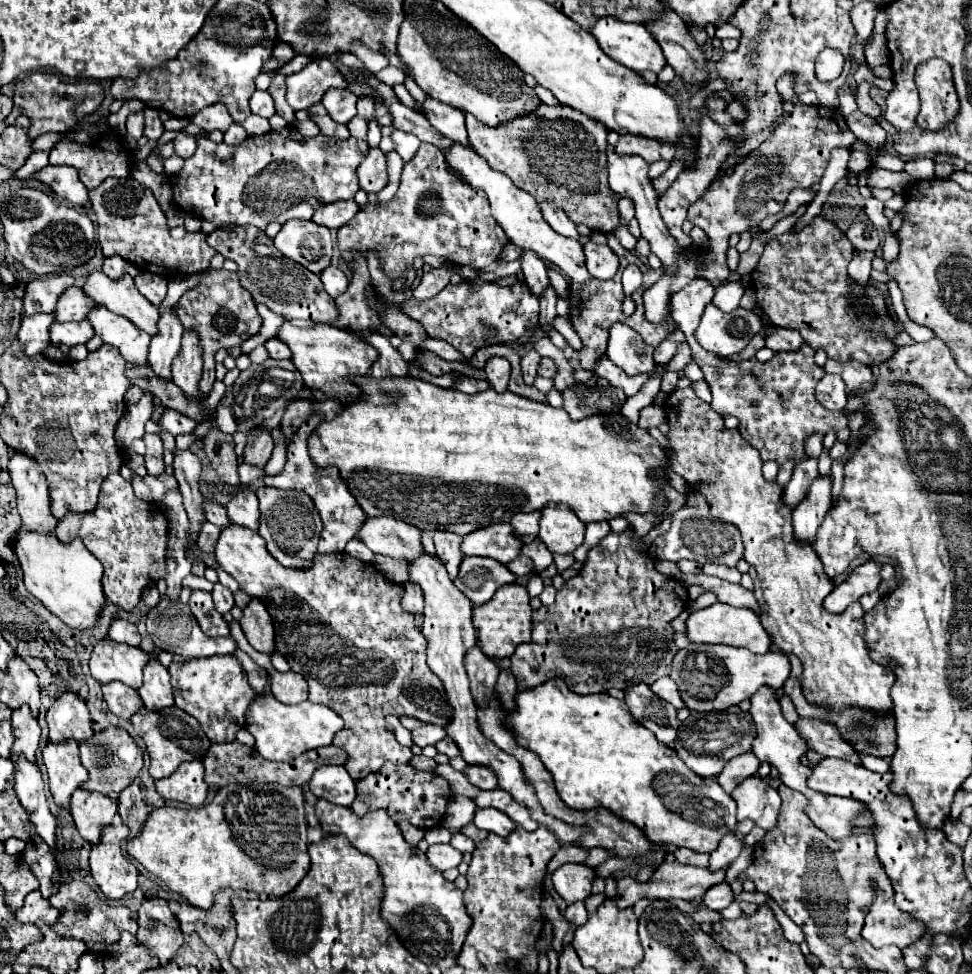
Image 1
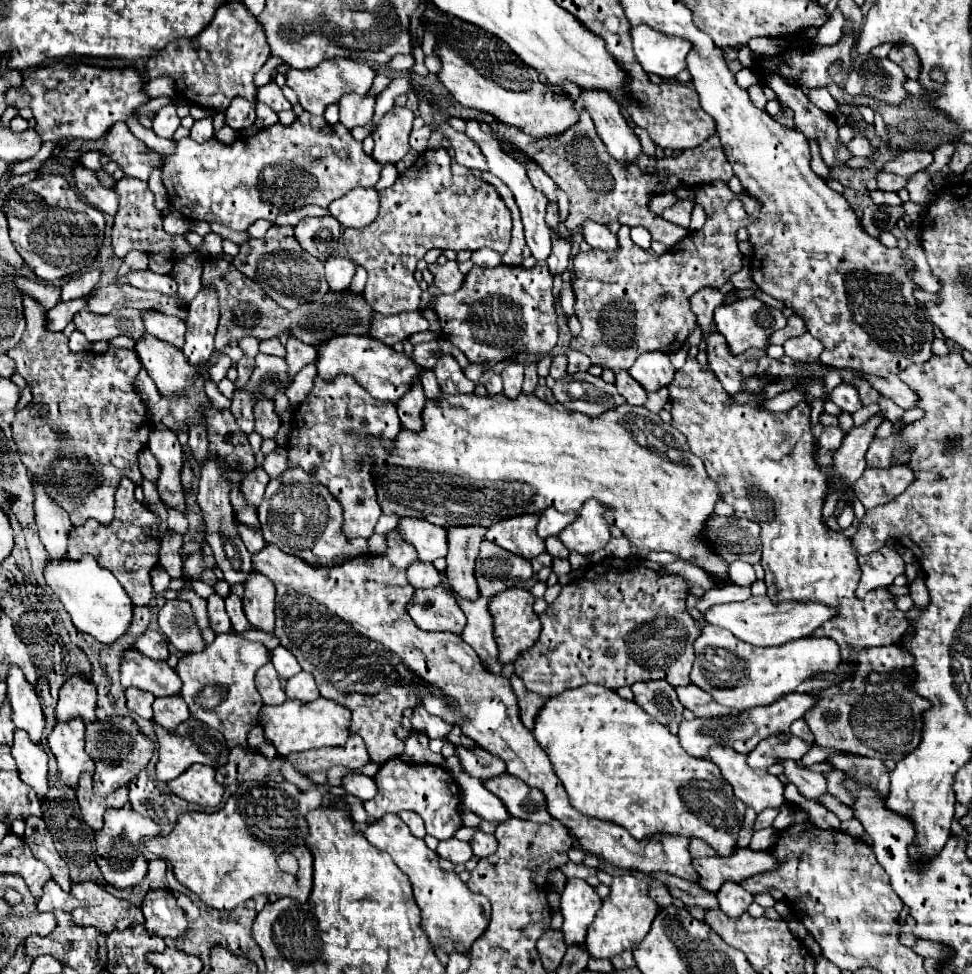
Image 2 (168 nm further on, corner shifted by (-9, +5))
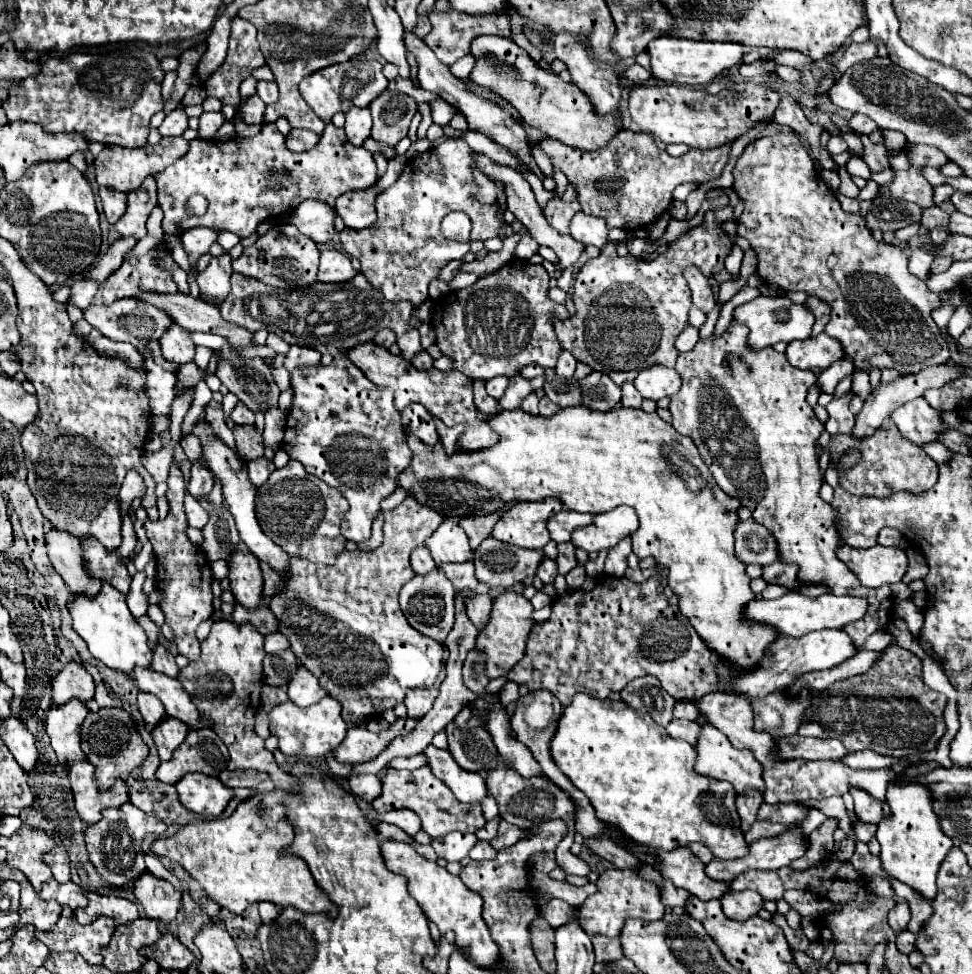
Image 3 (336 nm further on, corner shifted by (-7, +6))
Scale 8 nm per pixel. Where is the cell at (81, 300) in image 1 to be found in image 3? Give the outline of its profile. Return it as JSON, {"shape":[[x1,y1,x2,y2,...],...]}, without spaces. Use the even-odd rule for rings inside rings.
{"shape":[[139,293,135,299,163,309,175,319,175,323,179,323,187,331,203,331,203,333,221,335,233,347,255,345,251,331,231,325,229,321,223,321,219,307,209,305,203,299,193,299,191,295,183,295,183,293,173,293,173,295]]}

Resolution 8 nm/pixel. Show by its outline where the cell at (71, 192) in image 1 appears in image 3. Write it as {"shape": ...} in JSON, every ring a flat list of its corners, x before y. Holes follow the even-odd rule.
{"shape":[[99,189,99,197,103,201,103,211,107,221,113,225,115,221,119,221,119,217,123,217,125,209,127,209,127,195,115,189]]}

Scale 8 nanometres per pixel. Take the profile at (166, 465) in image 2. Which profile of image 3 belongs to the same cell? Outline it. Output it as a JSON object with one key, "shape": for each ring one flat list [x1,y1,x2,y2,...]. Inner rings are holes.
{"shape":[[171,465,169,469,169,479,167,479,167,497,171,503,169,515,162,521,151,521,147,519,144,523,147,531,147,539,153,545,153,551,157,555,157,575,155,583,157,589,163,593,163,599,159,601,159,609,165,615,165,623,173,629,175,645,181,655,187,659,195,661,201,655,199,649,199,639,195,637,195,629,199,623,209,619,213,615,213,595,211,595,211,581,213,581,213,571,209,567,209,561,205,553,199,549,199,545,193,545,189,537,185,535,187,517,183,509,183,499,185,499,185,479,179,471,177,465]]}

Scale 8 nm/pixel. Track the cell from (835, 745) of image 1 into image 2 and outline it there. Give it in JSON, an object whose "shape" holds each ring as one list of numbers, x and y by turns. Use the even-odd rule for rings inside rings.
{"shape":[[837,752,829,756,829,762,835,768,841,768,845,774,857,778,861,784,869,784,881,796,889,794,889,770,879,758,867,758,851,752]]}

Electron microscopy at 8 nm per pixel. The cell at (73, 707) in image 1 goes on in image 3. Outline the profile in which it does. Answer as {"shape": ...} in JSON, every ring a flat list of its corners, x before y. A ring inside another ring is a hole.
{"shape":[[71,661,67,663,51,683,53,705,63,705,71,697,87,701,93,697,93,677,83,669,83,665]]}

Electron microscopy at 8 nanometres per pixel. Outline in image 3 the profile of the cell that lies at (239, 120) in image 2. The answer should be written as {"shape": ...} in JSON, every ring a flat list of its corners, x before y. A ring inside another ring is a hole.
{"shape":[[253,95,241,109,241,117,245,123,261,125,263,123,263,113,265,113,265,103,259,99,259,95]]}

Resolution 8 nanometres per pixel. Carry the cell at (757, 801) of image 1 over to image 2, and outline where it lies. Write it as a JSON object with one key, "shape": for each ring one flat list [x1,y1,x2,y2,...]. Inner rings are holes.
{"shape":[[715,746,709,750,709,758,719,766,723,778,733,786,735,796,749,808,753,808,755,812,761,812,765,808,781,808,785,804,785,796,783,796,783,784,777,776,769,774,767,770,753,770,745,764,743,754,737,754,733,748,721,748]]}

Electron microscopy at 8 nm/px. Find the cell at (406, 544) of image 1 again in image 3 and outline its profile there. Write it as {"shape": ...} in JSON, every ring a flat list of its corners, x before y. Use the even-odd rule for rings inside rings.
{"shape":[[445,519,437,527,437,531,425,541,425,545,429,547,437,567,445,563,473,561,473,549,469,545,469,539,453,519]]}

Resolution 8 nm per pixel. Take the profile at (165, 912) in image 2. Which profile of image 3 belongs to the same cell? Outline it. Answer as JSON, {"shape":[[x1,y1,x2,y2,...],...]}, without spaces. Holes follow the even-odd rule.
{"shape":[[143,873,135,881,133,889,137,901,143,905,149,919,159,919,169,923,175,919,181,907,181,891,175,889,169,881,157,879,151,873]]}

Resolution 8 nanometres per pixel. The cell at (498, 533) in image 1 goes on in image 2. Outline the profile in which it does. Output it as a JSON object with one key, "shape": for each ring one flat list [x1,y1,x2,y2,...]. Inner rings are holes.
{"shape":[[523,514,523,516,501,520,487,530,485,540,493,542,521,558,531,560,537,554,545,552,543,538,539,538,535,532,537,522,539,522,539,514]]}

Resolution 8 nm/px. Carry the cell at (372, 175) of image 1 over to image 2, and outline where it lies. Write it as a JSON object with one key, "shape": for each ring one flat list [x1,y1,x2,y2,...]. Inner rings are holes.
{"shape":[[395,106,391,112,387,112,381,122,377,124,373,136,375,136,375,148,373,158,377,164,397,164,409,150,409,132,411,132,413,112,405,106]]}

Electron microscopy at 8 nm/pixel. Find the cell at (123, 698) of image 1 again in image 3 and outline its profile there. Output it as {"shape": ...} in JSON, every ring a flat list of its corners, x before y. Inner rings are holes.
{"shape":[[139,693,137,703,139,703,139,711,145,719,145,729,151,733,167,717,167,713,163,709,163,703,151,693]]}

